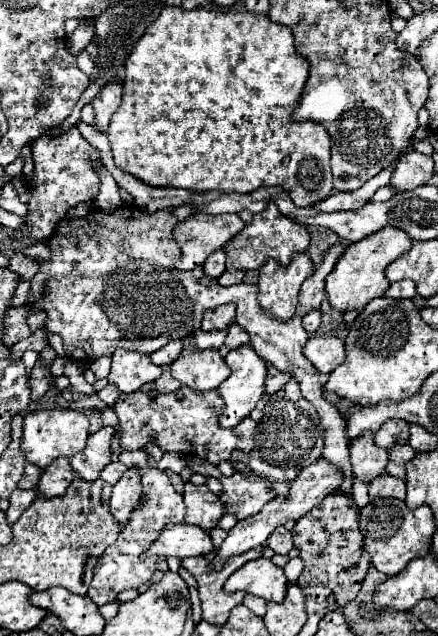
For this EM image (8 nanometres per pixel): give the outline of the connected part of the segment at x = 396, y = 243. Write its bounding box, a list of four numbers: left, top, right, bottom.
[325,227,413,311]

